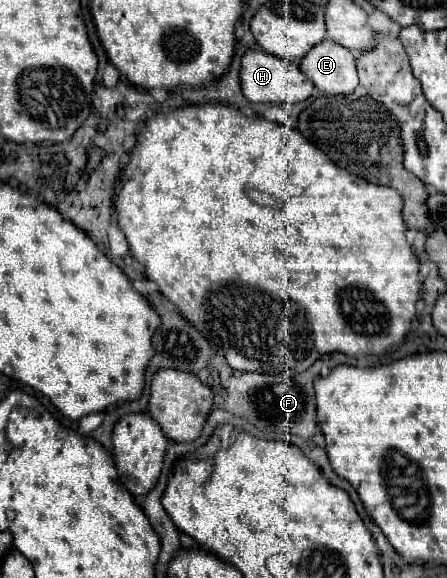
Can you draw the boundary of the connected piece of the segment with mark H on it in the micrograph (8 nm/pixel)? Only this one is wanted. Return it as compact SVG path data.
M246 51L240 67L240 85L246 99L254 103L300 103L312 95L312 81L300 73L298 65L290 59L274 57L264 51Z

